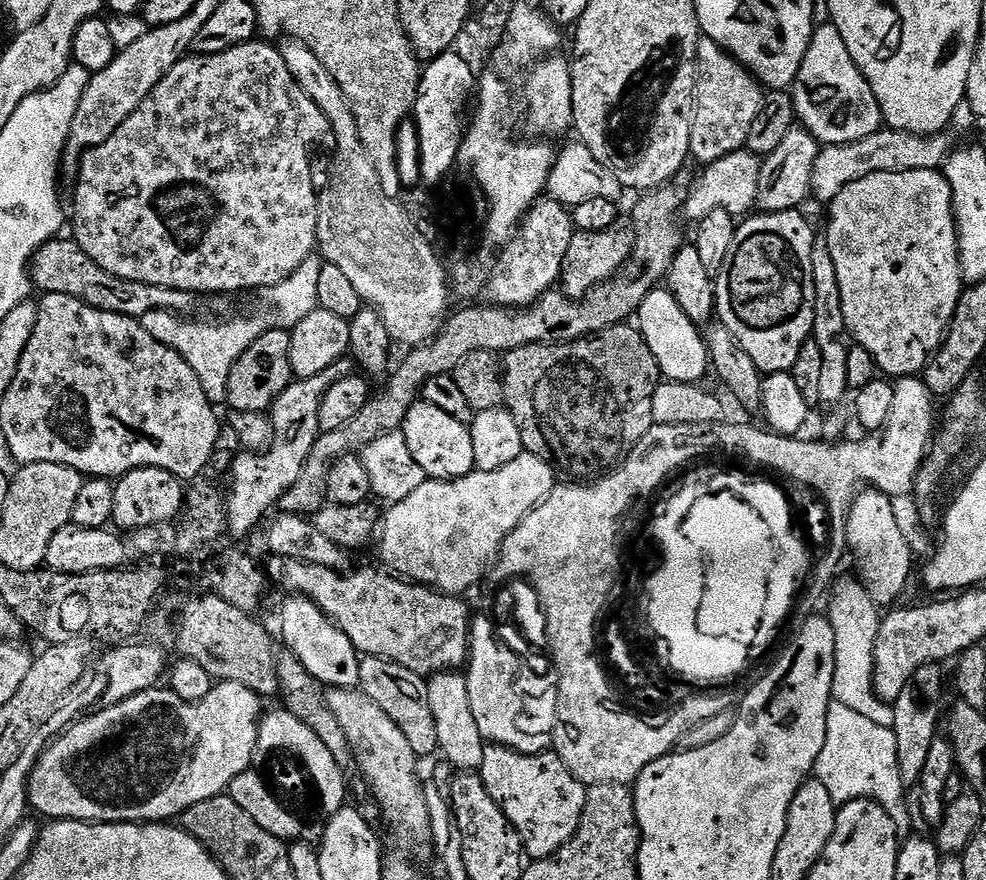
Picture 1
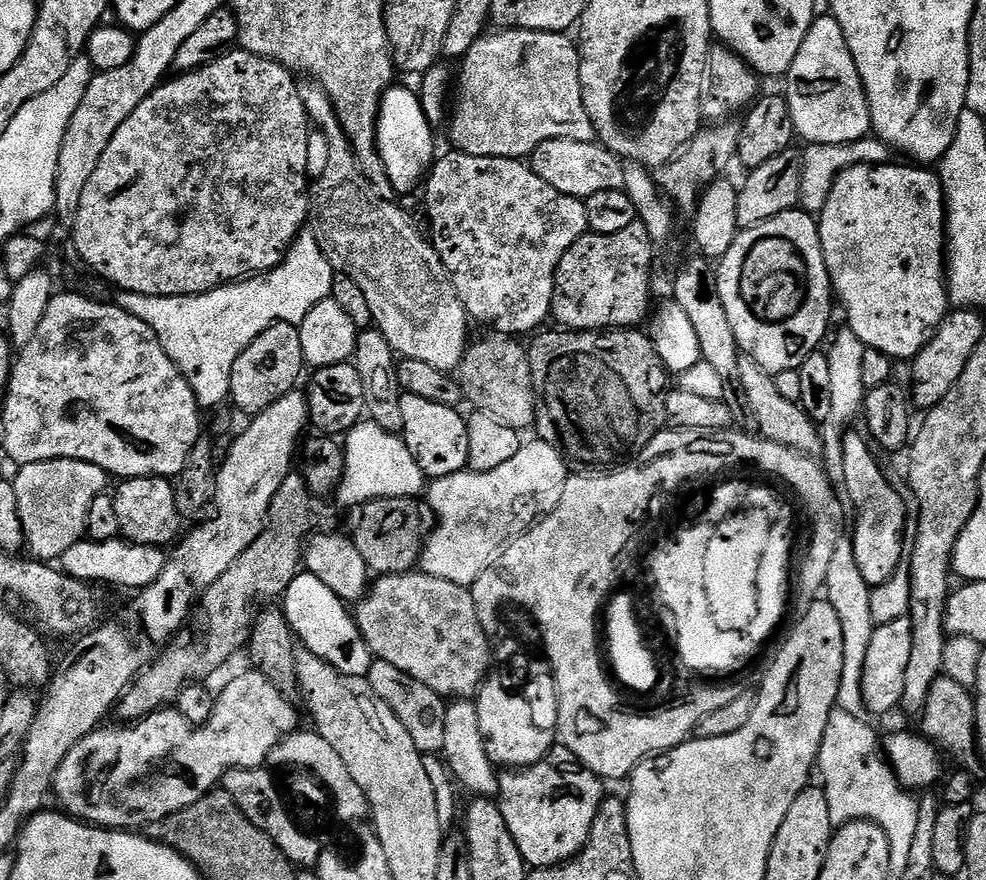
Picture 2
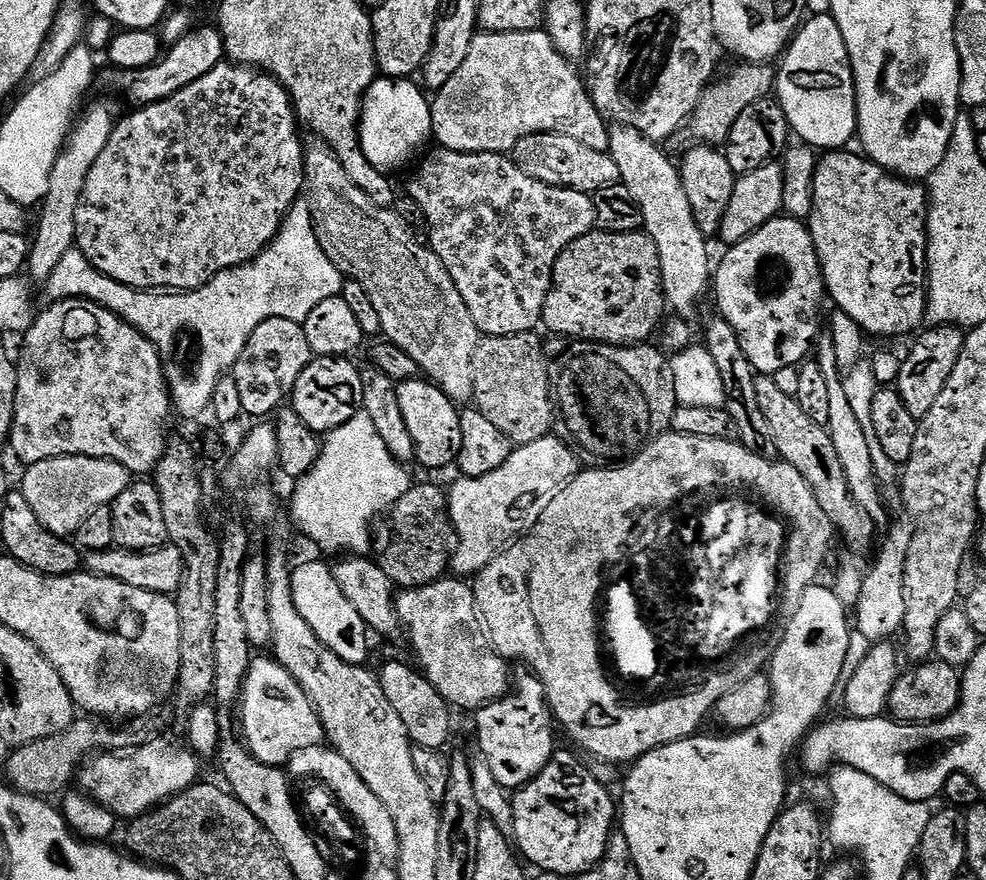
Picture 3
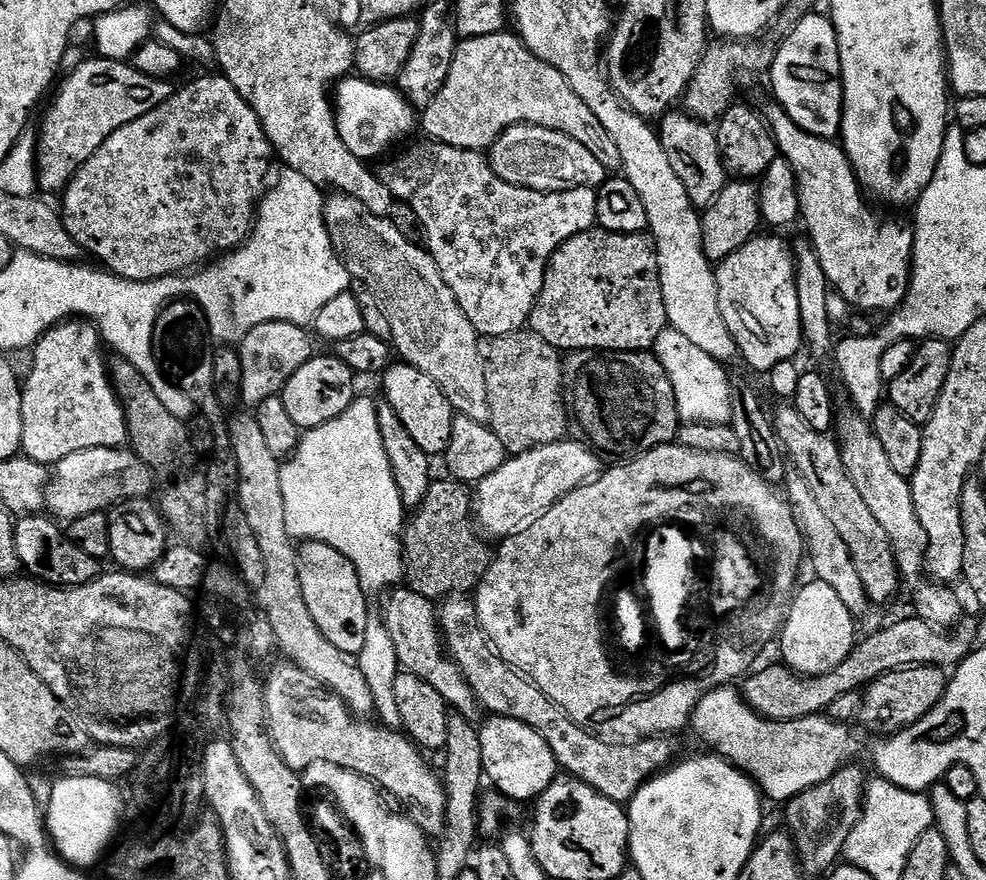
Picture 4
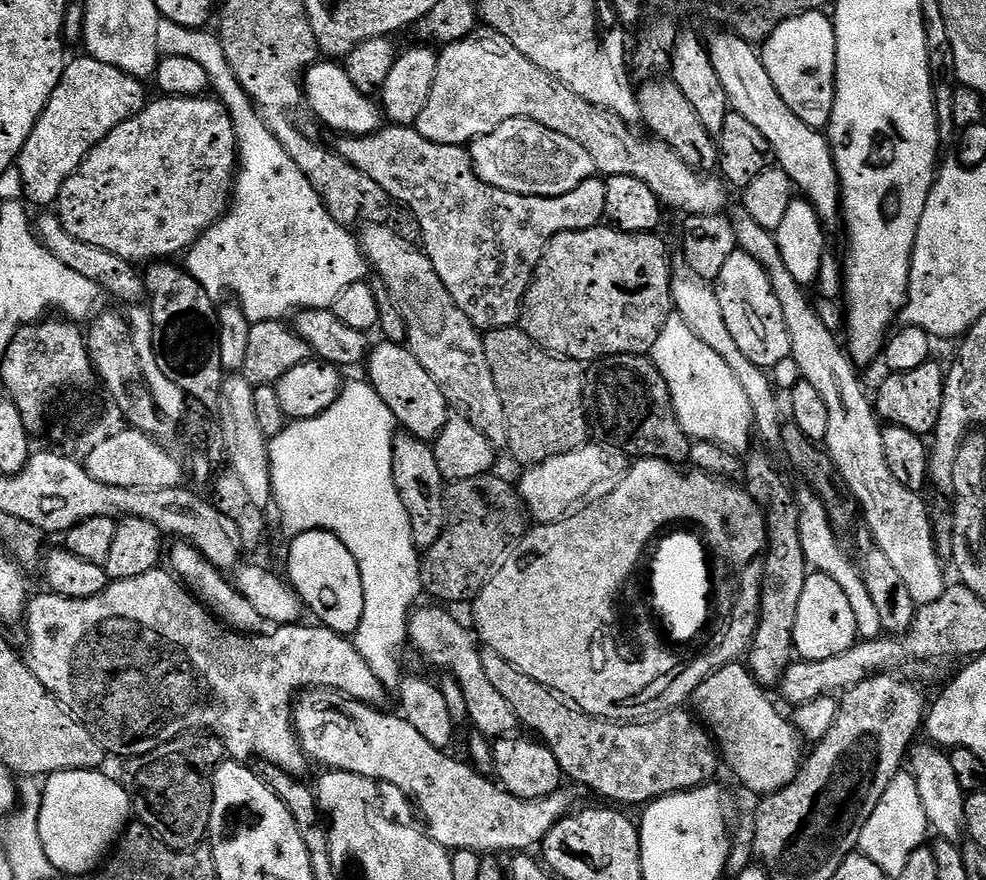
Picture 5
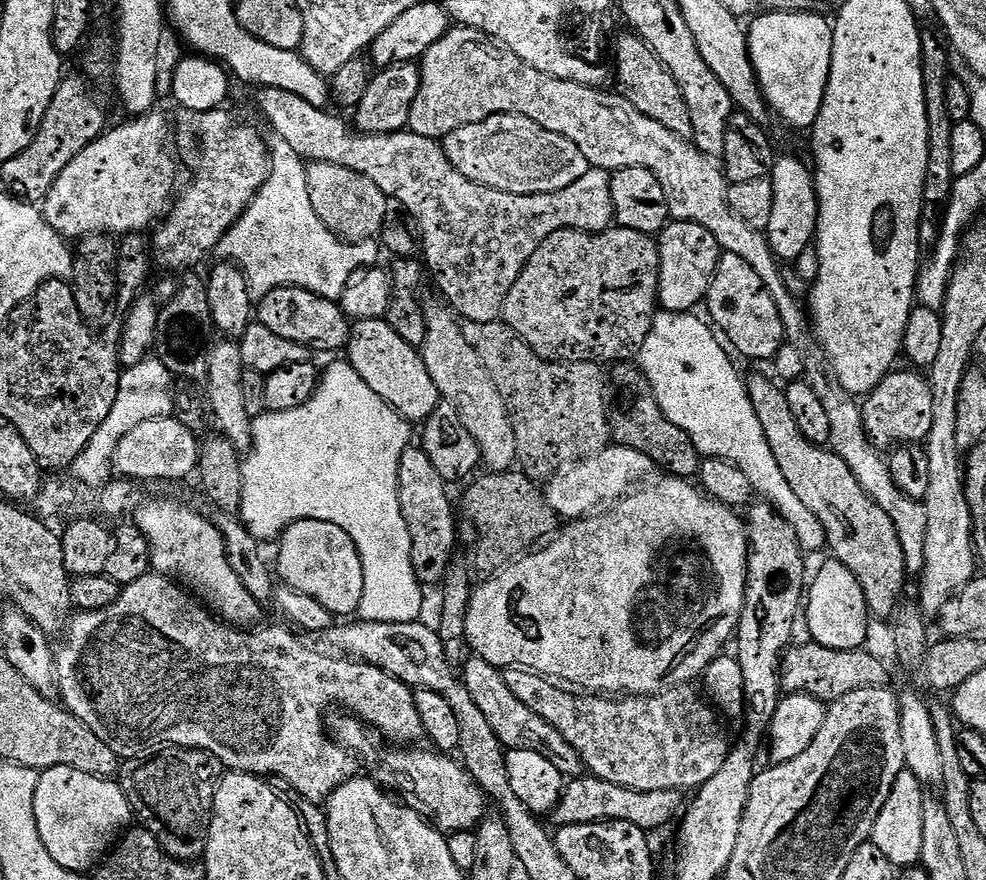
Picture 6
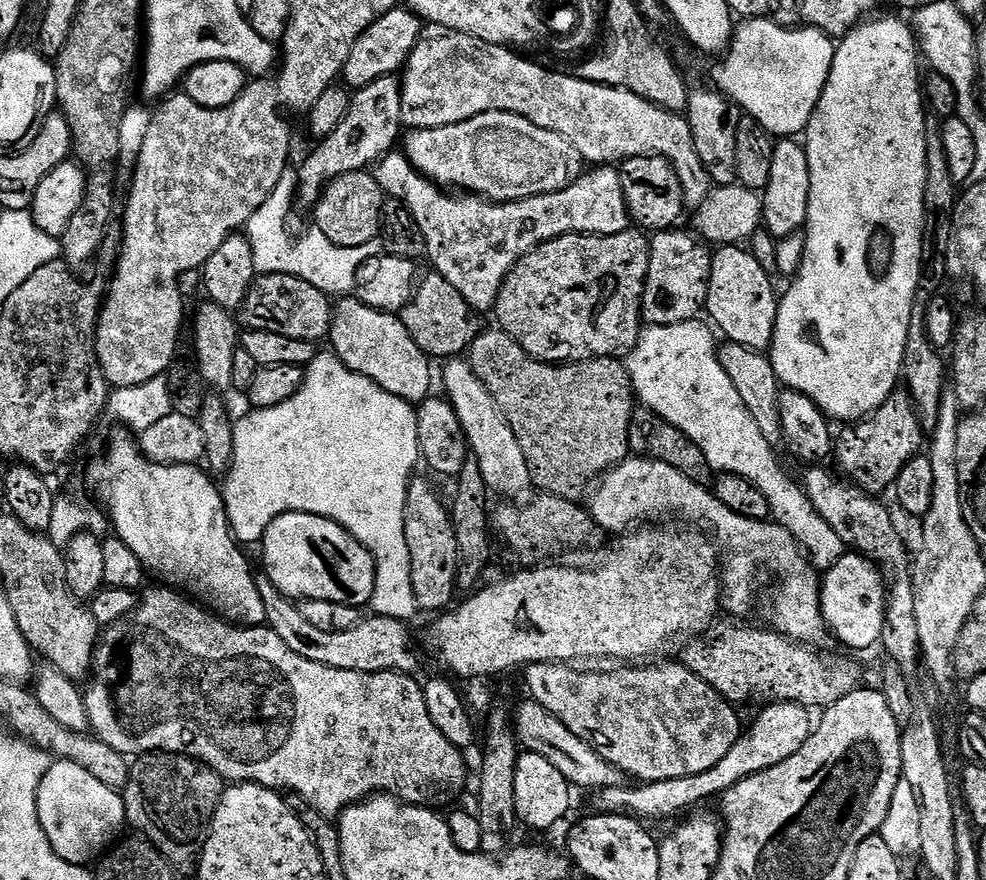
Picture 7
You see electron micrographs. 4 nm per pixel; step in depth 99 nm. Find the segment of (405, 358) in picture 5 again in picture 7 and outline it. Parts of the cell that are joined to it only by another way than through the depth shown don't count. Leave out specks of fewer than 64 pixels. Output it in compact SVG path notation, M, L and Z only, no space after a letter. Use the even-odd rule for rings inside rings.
M355 298L341 299L332 313L330 348L350 371L370 378L398 398L419 402L427 400L433 391L430 358L410 338L410 330L399 315L380 312Z

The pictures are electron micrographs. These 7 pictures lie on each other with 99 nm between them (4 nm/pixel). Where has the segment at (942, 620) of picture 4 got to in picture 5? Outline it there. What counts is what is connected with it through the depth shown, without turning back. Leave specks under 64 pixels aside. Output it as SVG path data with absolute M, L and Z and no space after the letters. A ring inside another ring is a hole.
M737 210L730 216L739 251L750 254L770 278L774 294L778 294L778 303L782 306L782 318L786 318L786 330L790 334L792 355L796 363L799 379L810 382L814 390L826 402L828 412L828 432L822 441L837 477L844 479L846 487L852 491L851 499L864 507L864 516L872 527L876 538L875 545L890 558L894 570L910 590L917 606L938 602L950 580L944 577L944 564L940 561L940 552L936 549L936 540L932 537L932 516L924 505L924 496L914 490L906 490L886 463L886 450L882 446L884 428L876 414L870 392L864 389L860 381L857 365L848 355L845 345L836 341L834 333L828 329L820 312L808 301L805 287L794 282L773 233L767 232L750 213Z

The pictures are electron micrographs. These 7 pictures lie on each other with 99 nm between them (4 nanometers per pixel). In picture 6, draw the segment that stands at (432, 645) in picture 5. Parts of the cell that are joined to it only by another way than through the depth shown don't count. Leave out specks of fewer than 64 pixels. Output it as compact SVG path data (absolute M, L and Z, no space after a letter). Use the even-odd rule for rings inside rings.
M472 654L469 657L464 664L464 672L462 668L464 685L466 690L470 690L470 698L474 698L474 702L490 722L494 734L498 734L498 742L502 742L508 750L534 750L534 754L542 754L542 758L558 766L565 778L581 775L585 767L580 761L578 750L574 750L574 746L570 746L570 742L566 742L566 738L562 738L562 734L558 734L558 730L554 730L554 726L550 726L546 718L538 718L538 714L530 710L530 706L525 706L518 698L514 698L510 686L506 686L501 669L495 668L481 656Z

